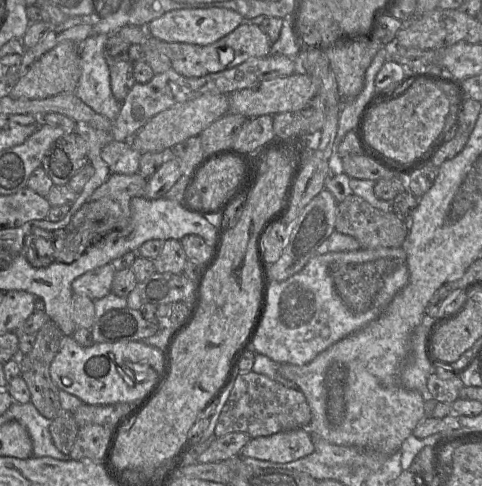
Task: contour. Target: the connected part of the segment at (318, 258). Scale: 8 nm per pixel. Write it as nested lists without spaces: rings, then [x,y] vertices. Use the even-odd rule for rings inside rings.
[[[402,246],[315,255],[301,271],[287,280],[272,281],[268,289],[267,308],[250,352],[263,354],[279,364],[305,365],[311,362],[321,352],[357,332],[381,314],[409,280],[409,270],[405,260],[406,252]],[[379,259],[393,259],[397,262],[397,267],[385,278],[368,310],[360,313],[351,311],[334,287],[329,266],[376,263]]]

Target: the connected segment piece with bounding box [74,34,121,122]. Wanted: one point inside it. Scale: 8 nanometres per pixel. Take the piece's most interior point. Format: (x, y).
(94, 89)

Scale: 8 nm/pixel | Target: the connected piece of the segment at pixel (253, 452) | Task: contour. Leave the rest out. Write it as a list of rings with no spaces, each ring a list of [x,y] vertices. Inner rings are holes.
[[[307,428],[282,431],[270,436],[251,438],[239,456],[275,463],[296,461],[314,451],[312,436]]]

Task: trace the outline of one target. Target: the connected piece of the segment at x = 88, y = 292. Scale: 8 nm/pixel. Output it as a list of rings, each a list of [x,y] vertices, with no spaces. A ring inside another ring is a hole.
[[[110,264],[88,271],[72,282],[73,293],[83,294],[93,301],[101,299],[112,292],[114,273]]]

